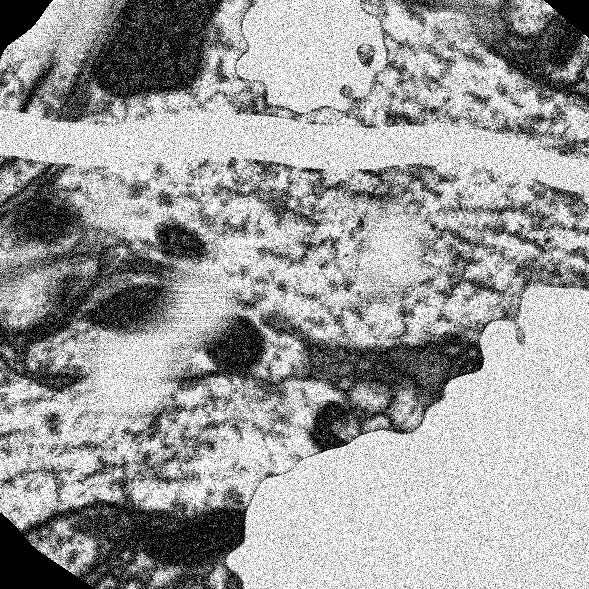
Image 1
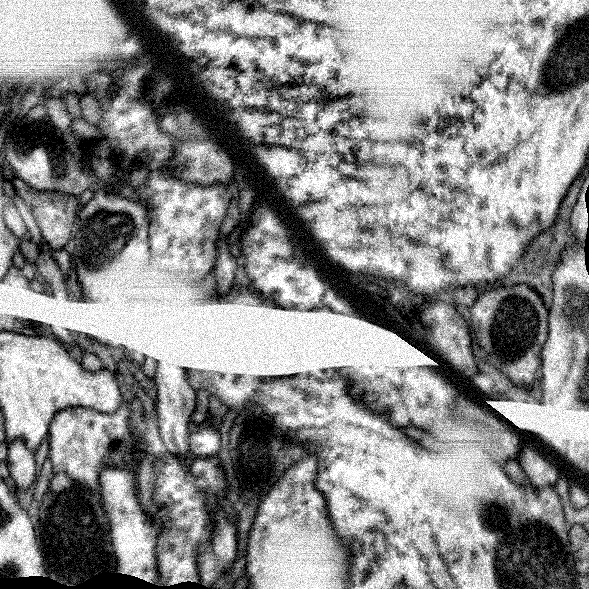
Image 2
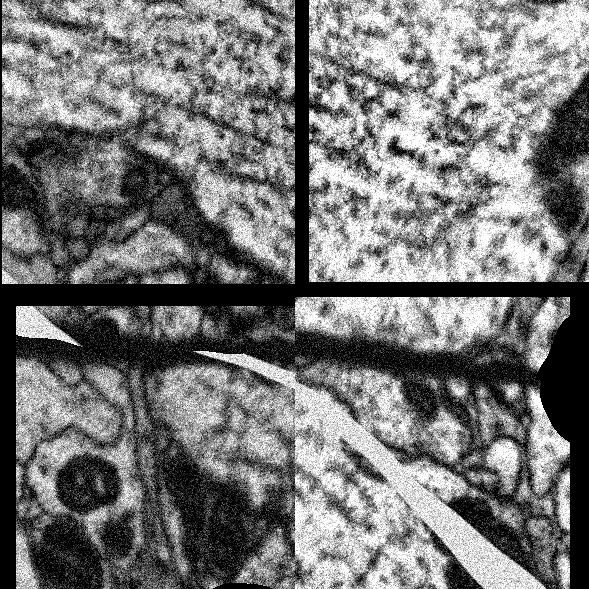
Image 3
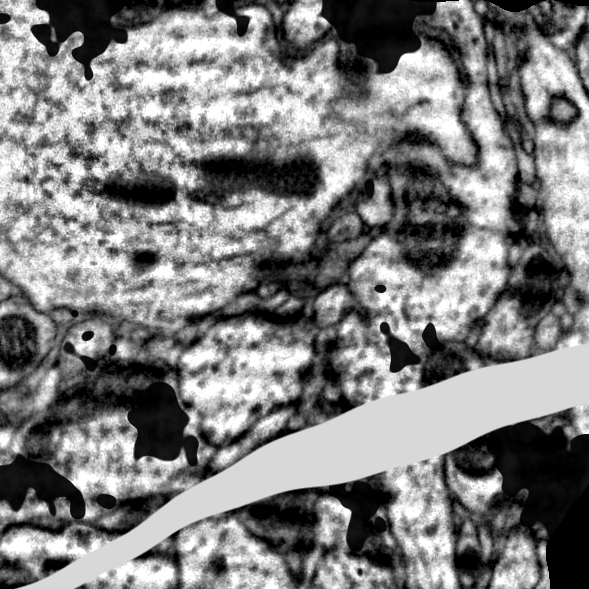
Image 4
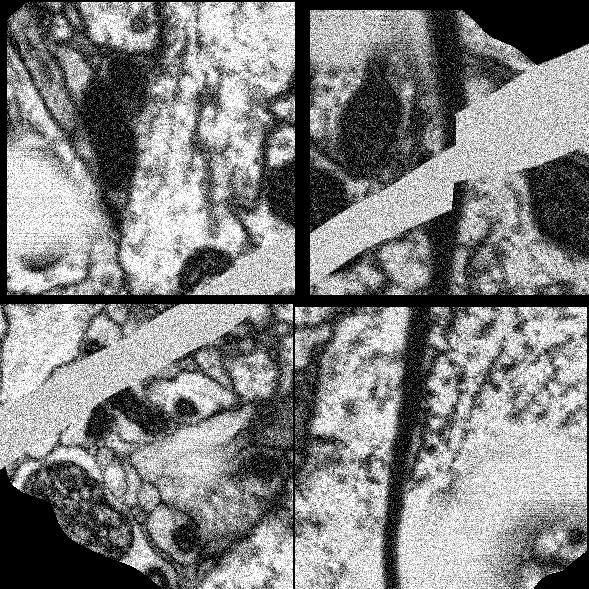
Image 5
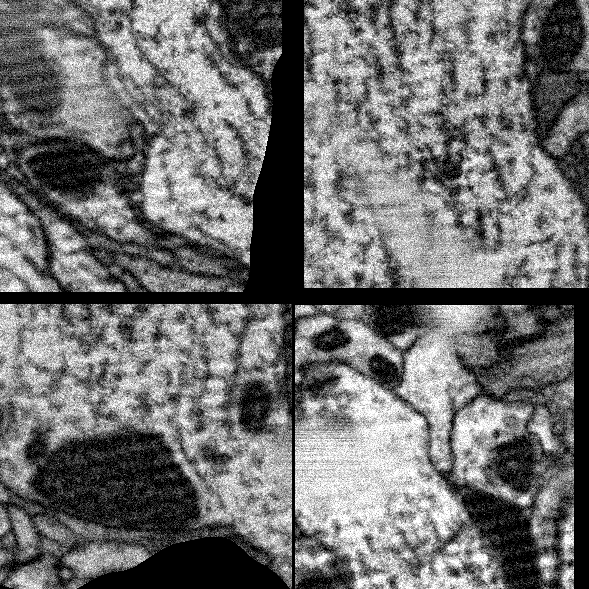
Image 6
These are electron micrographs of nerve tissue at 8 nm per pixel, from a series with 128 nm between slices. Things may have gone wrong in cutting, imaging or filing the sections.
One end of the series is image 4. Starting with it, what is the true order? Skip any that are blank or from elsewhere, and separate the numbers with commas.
4, 2, 3, 5, 1, 6

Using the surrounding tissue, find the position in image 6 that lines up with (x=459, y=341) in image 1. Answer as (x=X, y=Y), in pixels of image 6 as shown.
(x=522, y=85)

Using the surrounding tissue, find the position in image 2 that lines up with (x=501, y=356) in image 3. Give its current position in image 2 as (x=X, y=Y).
(x=522, y=299)

